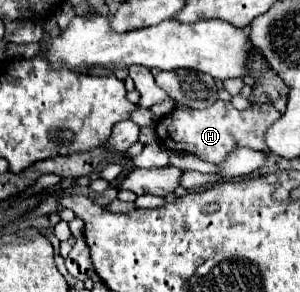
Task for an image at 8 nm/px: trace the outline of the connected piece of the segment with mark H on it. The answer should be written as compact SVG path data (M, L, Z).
M216 100L212 106L204 110L182 110L174 108L168 116L164 116L158 126L160 142L172 152L186 152L194 154L206 162L222 162L230 152L236 148L252 148L252 150L266 150L262 144L262 136L270 124L274 124L282 114L272 104L254 104L246 110L236 110L232 102Z

